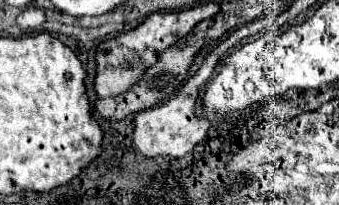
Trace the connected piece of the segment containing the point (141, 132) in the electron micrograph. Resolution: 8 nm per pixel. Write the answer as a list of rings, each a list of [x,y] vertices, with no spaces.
[[[235,30],[227,40],[219,42],[203,60],[201,68],[197,70],[195,76],[191,76],[187,80],[187,84],[179,90],[179,94],[175,98],[171,98],[169,102],[149,108],[145,112],[139,112],[133,118],[133,144],[135,148],[143,154],[143,156],[172,156],[181,158],[191,152],[193,148],[202,142],[209,131],[209,122],[197,116],[197,96],[199,96],[199,88],[209,80],[213,68],[217,66],[219,58],[233,48],[235,44],[239,44],[243,40],[243,30]]]

